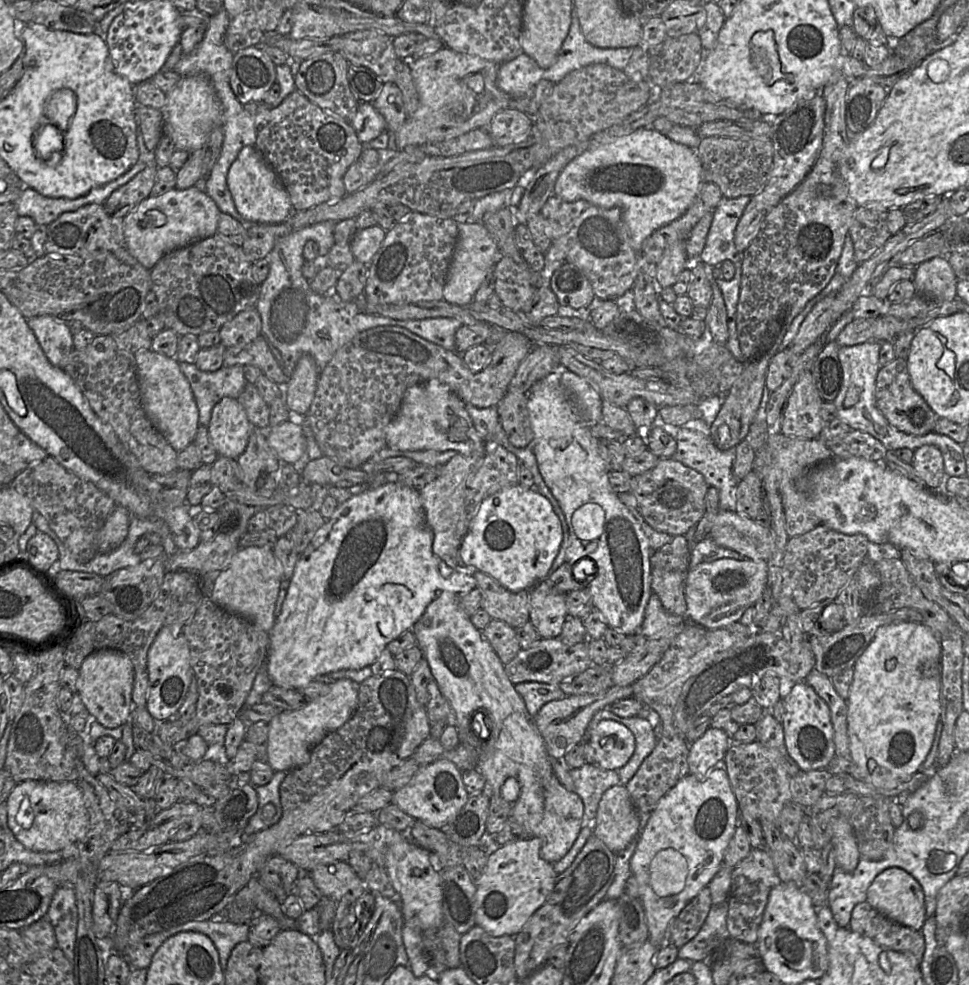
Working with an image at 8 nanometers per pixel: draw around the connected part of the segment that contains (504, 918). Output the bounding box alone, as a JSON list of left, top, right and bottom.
[474,837,557,936]

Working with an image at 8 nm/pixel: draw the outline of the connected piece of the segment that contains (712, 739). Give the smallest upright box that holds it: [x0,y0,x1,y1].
[689,727,730,779]

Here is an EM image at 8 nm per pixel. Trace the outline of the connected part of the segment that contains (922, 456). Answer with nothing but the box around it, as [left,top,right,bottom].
[911,444,945,490]

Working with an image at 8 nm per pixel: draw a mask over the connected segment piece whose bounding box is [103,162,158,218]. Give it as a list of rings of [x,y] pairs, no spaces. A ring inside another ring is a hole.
[[[149,162],[129,182],[113,191],[103,204],[106,212],[113,217],[124,218],[139,202],[151,195],[157,170],[156,162]]]

